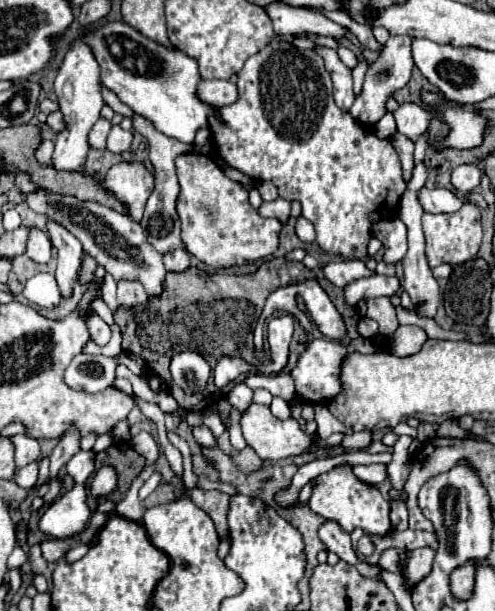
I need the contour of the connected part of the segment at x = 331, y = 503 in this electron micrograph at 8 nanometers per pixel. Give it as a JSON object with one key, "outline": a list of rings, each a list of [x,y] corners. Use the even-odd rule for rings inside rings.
{"outline":[[[335,467],[329,473],[323,473],[323,475],[315,477],[313,483],[315,483],[315,491],[311,495],[309,505],[323,519],[337,521],[347,533],[351,533],[357,527],[361,527],[369,535],[379,535],[379,537],[391,533],[393,525],[389,521],[389,503],[387,503],[387,499],[379,493],[377,487],[359,481],[353,475],[351,467]]]}

